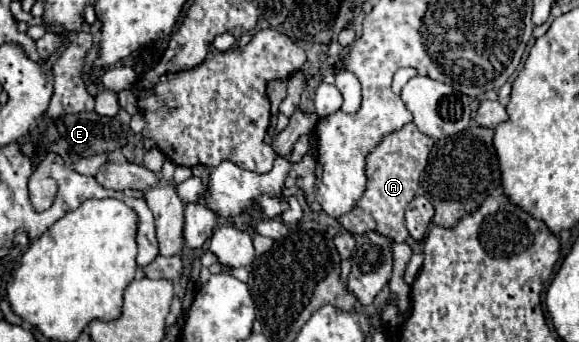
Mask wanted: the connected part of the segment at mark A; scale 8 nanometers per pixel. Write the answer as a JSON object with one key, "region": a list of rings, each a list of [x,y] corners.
{"region":[[[407,124],[403,130],[383,138],[383,142],[367,156],[367,190],[355,210],[339,218],[341,228],[353,234],[377,232],[393,238],[395,242],[405,242],[409,236],[405,226],[405,210],[418,192],[420,174],[427,166],[431,146],[433,140],[421,134],[415,124]]]}

